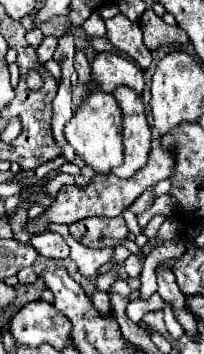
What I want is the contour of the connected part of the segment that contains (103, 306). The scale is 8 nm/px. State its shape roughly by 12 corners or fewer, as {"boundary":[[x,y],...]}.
{"boundary":[[95,289],[92,295],[94,307],[103,315],[113,313],[107,294]]}

